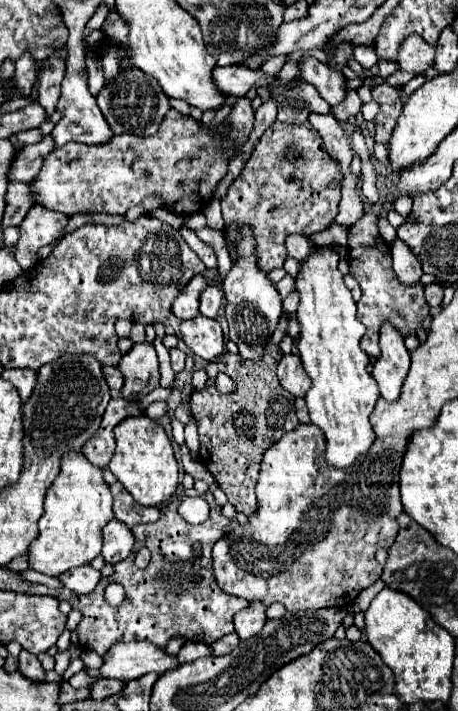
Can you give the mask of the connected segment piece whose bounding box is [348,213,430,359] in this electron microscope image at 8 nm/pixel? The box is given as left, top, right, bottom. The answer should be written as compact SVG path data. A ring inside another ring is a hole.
M370 213L358 219L354 227L348 229L348 265L350 275L356 277L356 281L362 287L362 299L358 301L358 319L366 325L366 333L362 337L362 349L376 359L378 357L378 331L382 323L392 323L398 327L400 333L416 335L418 327L424 323L424 319L430 315L430 307L424 299L424 285L414 283L412 287L406 287L404 283L398 283L398 277L392 271L390 263L390 247L378 233L378 215Z

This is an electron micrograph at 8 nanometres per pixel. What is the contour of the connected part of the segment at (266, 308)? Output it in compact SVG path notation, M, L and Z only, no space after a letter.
M248 229L242 231L242 241L236 243L238 247L238 263L232 265L230 273L224 279L224 295L226 295L226 321L228 321L228 337L234 341L240 349L242 359L256 361L262 357L262 351L266 349L266 343L270 335L274 333L278 319L282 315L282 299L276 291L276 287L270 283L268 275L256 269L256 257L254 257L254 237Z

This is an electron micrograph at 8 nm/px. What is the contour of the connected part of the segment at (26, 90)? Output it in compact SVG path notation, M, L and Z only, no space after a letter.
M26 51L26 55L22 55L16 61L16 73L14 73L14 87L20 89L20 93L24 97L30 95L32 87L36 81L36 61L32 59L30 51Z

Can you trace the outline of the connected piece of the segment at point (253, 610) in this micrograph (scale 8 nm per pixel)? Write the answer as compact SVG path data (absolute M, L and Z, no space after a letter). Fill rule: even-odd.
M250 603L246 609L234 615L236 633L240 635L242 641L256 635L264 627L264 623L266 623L266 605L262 603Z

